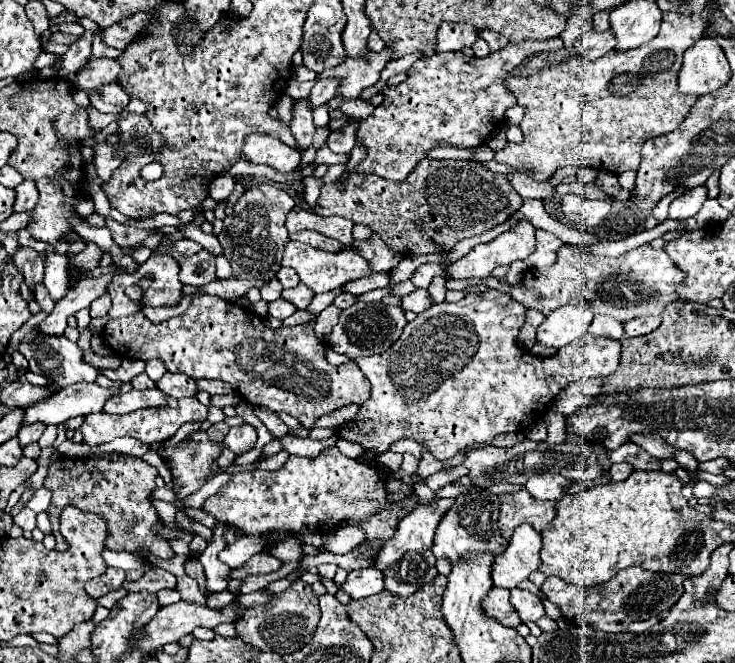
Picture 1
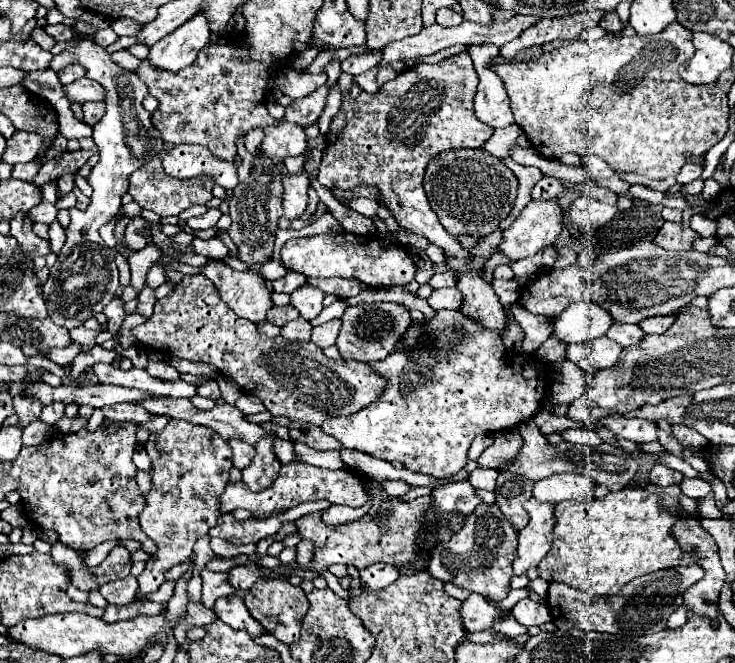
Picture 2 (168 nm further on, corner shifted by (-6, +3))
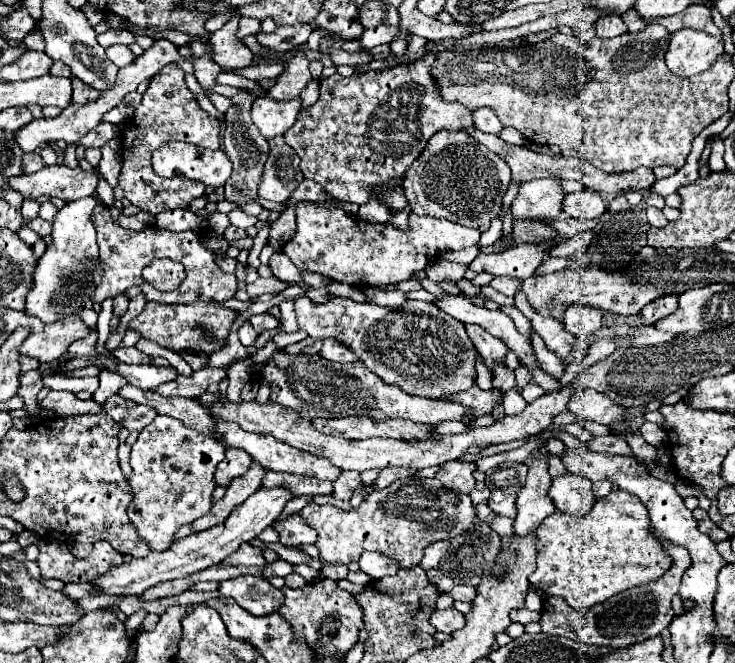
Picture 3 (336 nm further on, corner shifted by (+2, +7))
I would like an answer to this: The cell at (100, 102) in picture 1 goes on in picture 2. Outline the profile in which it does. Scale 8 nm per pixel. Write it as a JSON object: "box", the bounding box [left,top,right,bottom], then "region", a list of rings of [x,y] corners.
{"box":[62,78,104,104],"region":[[[80,78],[72,84],[66,84],[62,86],[66,98],[70,104],[74,102],[96,102],[96,100],[104,100],[104,90],[100,90],[100,84],[98,82],[90,82],[88,78]]]}

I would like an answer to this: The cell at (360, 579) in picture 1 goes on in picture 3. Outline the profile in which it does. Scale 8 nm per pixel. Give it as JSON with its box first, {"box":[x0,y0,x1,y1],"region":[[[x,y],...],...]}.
{"box":[360,552,398,580],"region":[[[364,552],[360,558],[360,570],[366,572],[370,578],[380,580],[384,576],[394,576],[398,572],[398,566],[394,560],[386,558],[378,552]]]}

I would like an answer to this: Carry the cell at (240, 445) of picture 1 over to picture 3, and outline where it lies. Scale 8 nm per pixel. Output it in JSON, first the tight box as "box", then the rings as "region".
{"box":[216,448,252,486],"region":[[[226,448],[226,458],[218,464],[218,470],[216,470],[216,484],[228,486],[234,478],[244,474],[244,470],[248,470],[250,464],[252,464],[252,458],[248,458],[244,450]]]}

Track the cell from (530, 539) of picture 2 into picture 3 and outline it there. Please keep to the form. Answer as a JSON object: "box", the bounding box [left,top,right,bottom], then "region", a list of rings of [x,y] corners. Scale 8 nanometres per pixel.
{"box":[514,452,556,536],"region":[[[542,452],[530,454],[526,464],[528,464],[528,480],[524,490],[516,496],[518,516],[514,520],[514,532],[520,536],[534,534],[540,522],[556,510],[556,506],[548,498],[552,478],[546,472],[548,466],[544,464]]]}

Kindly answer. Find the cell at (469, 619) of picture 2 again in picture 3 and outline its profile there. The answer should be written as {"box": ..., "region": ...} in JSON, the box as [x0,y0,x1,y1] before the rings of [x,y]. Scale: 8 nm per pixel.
{"box":[430,606,464,632],"region":[[[454,606],[446,608],[446,610],[436,610],[432,616],[430,616],[430,622],[432,626],[438,630],[438,632],[456,632],[460,630],[460,626],[464,626],[464,614],[458,612]]]}

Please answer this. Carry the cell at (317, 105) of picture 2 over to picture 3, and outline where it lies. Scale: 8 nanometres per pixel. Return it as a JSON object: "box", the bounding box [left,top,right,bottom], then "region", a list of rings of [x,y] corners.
{"box":[268,54,312,100],"region":[[[298,54],[290,62],[286,62],[284,74],[278,76],[278,82],[274,84],[274,88],[268,90],[268,96],[272,100],[298,98],[310,80],[312,80],[312,76],[308,72],[308,60],[302,54]]]}

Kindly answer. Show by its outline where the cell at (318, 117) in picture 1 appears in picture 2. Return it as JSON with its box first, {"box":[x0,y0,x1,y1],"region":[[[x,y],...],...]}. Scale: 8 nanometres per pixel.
{"box":[325,61,342,88],"region":[[[332,61],[326,68],[325,73],[328,76],[328,80],[326,82],[326,85],[330,88],[334,84],[336,84],[339,80],[339,77],[342,73],[341,65],[339,61]]]}

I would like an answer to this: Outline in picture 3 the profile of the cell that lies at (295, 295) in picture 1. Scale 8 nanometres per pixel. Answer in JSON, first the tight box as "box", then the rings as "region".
{"box":[294,296,476,398],"region":[[[308,296],[294,300],[294,310],[298,326],[308,332],[310,338],[336,338],[356,352],[356,356],[378,374],[384,382],[400,386],[404,392],[422,398],[440,398],[442,394],[452,394],[458,390],[468,390],[476,378],[476,350],[468,338],[464,324],[456,322],[446,312],[438,310],[430,302],[408,300],[400,308],[376,306],[376,304],[356,304],[349,298],[332,298],[326,304],[314,304]]]}

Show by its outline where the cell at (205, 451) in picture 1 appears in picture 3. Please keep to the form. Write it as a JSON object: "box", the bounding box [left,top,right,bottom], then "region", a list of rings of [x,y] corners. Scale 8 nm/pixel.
{"box":[128,416,226,552],"region":[[[156,416],[140,434],[138,440],[132,444],[132,476],[130,476],[130,486],[132,486],[132,502],[128,506],[128,518],[132,520],[134,528],[138,530],[140,538],[146,540],[148,548],[152,552],[164,552],[168,546],[174,542],[174,534],[186,526],[192,524],[196,518],[202,518],[208,514],[212,508],[212,492],[216,488],[214,482],[214,472],[216,466],[224,460],[224,450],[226,446],[218,440],[214,440],[208,434],[198,434],[198,430],[190,430],[180,422],[178,418],[172,416]]]}

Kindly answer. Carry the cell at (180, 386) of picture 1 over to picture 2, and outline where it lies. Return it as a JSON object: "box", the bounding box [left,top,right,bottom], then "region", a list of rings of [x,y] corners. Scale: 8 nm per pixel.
{"box":[146,362,180,380],"region":[[[148,362],[148,366],[146,366],[146,372],[150,374],[150,376],[154,376],[154,378],[164,378],[164,380],[172,380],[172,378],[180,378],[180,374],[178,374],[178,370],[176,368],[172,368],[170,364],[166,364],[166,362]]]}

